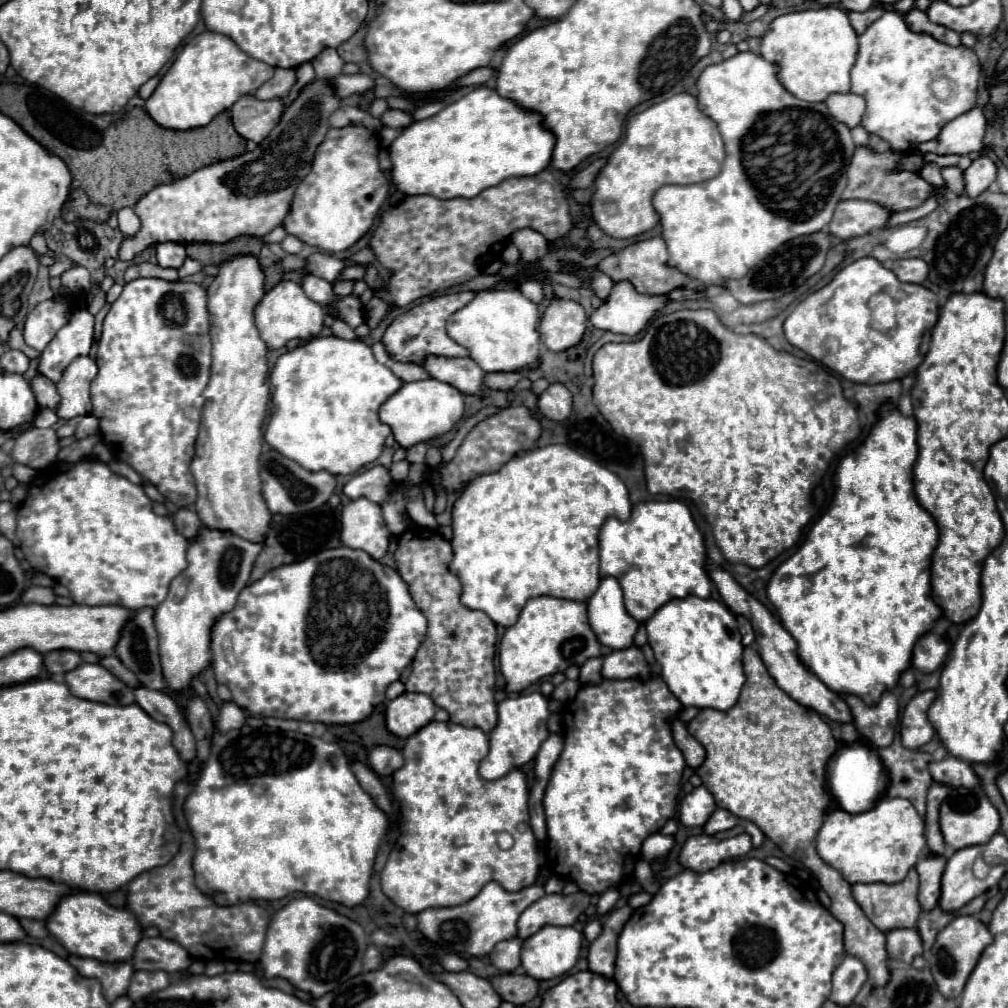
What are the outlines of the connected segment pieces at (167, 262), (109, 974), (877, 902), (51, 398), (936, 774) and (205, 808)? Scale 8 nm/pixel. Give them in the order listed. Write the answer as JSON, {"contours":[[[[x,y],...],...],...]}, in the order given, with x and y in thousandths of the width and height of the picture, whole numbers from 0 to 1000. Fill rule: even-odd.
{"contours":[[[[162,240],[156,244],[156,260],[162,266],[180,266],[184,258],[184,244],[176,240]]],[[[68,948],[66,952],[84,970],[98,972],[102,978],[102,986],[108,994],[118,990],[118,986],[126,984],[126,974],[132,966],[132,958],[128,954],[100,954],[92,950],[80,950],[80,948]],[[124,968],[126,968],[126,974],[124,974]]],[[[904,863],[900,871],[892,877],[848,877],[846,879],[846,891],[854,899],[854,903],[860,907],[860,911],[874,923],[886,923],[886,921],[908,921],[910,911],[914,907],[914,897],[910,893],[910,879],[912,871],[910,865]]],[[[35,373],[31,377],[31,383],[35,387],[35,393],[37,393],[37,399],[39,399],[41,405],[49,405],[49,407],[57,407],[59,405],[61,393],[57,389],[57,383],[49,375]]],[[[938,750],[934,756],[924,756],[922,758],[924,770],[930,776],[939,776],[941,780],[969,780],[971,772],[963,764],[963,760],[947,750]]],[[[243,718],[223,728],[213,720],[207,754],[182,804],[195,839],[193,879],[221,899],[239,893],[277,893],[291,885],[356,899],[366,889],[368,863],[384,823],[382,806],[356,780],[336,738],[267,720],[253,724]]]]}

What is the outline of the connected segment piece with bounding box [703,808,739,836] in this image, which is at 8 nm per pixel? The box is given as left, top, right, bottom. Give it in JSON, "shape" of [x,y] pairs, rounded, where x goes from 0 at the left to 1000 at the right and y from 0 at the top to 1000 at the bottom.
{"shape":[[[709,804],[707,808],[705,808],[705,812],[699,815],[699,819],[697,819],[697,827],[711,827],[711,825],[717,825],[717,823],[723,823],[723,821],[727,821],[727,819],[731,819],[733,817],[733,812],[729,812],[725,806],[721,806],[721,804]]]}

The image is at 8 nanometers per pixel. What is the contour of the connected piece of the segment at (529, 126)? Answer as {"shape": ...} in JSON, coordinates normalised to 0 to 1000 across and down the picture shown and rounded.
{"shape":[[[477,85],[441,105],[436,113],[422,119],[414,119],[408,125],[400,127],[400,131],[386,145],[386,157],[390,161],[388,181],[396,190],[404,194],[424,192],[438,198],[453,194],[469,196],[477,188],[493,185],[503,177],[535,173],[545,165],[549,145],[551,145],[551,135],[537,125],[535,113],[521,111],[515,105],[511,105],[511,101],[497,97],[491,89]]]}

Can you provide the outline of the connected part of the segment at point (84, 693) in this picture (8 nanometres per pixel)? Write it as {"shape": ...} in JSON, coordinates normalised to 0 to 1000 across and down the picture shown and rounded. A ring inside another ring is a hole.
{"shape":[[[78,659],[70,665],[70,669],[64,669],[64,677],[68,685],[82,694],[112,700],[126,700],[134,696],[132,685],[98,659]]]}

